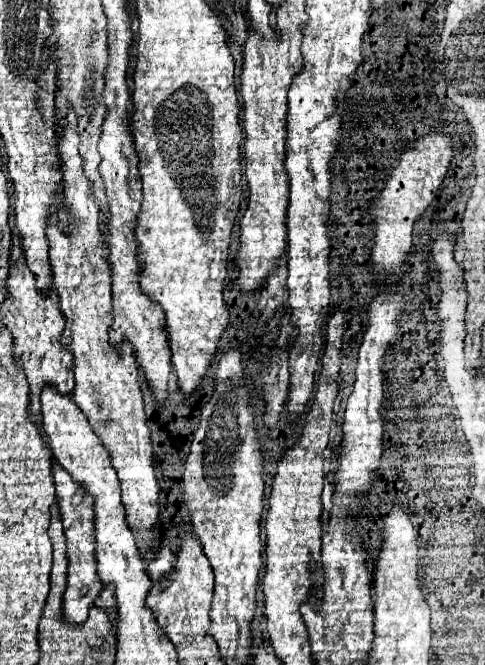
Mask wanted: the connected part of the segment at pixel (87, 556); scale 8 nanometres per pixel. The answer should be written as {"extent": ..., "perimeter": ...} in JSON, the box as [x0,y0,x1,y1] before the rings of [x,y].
{"extent":[52,461,100,625],"perimeter":[[[54,461],[52,465],[54,483],[56,483],[56,497],[60,503],[60,515],[64,523],[64,533],[68,539],[68,589],[64,593],[64,617],[68,623],[82,625],[88,617],[88,609],[94,603],[96,595],[100,593],[100,579],[96,575],[96,559],[94,559],[94,501],[92,497],[82,491],[72,477]]]}

